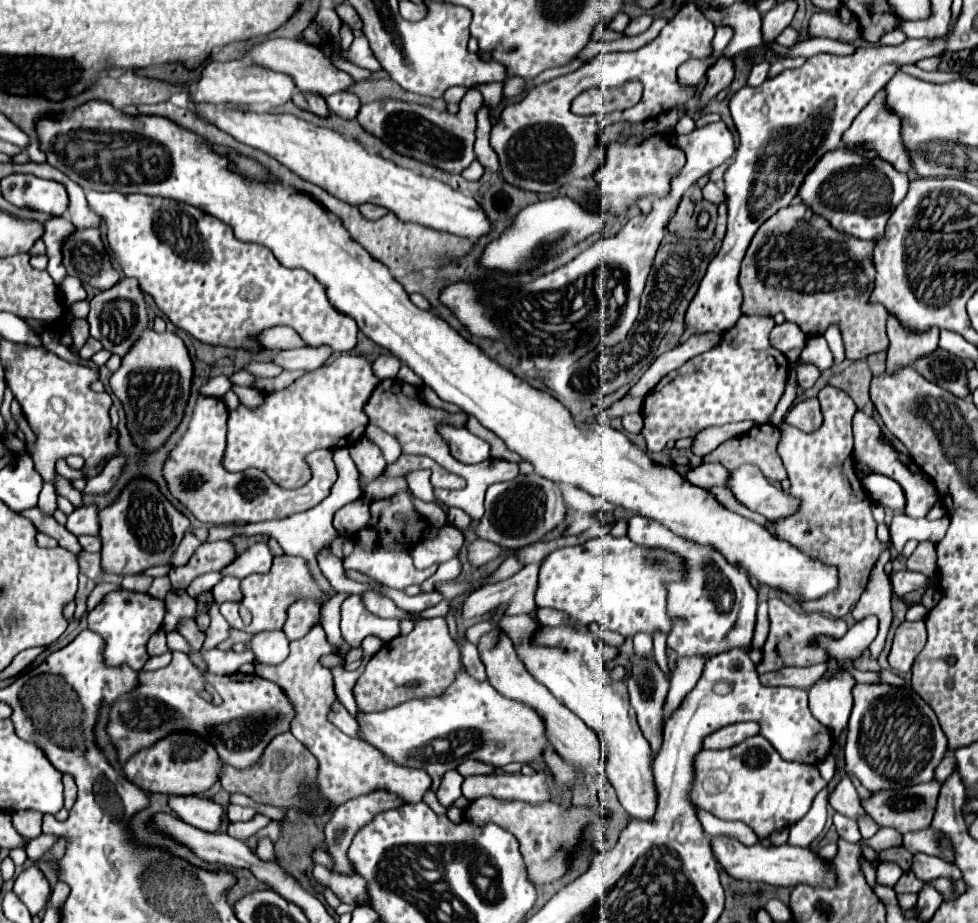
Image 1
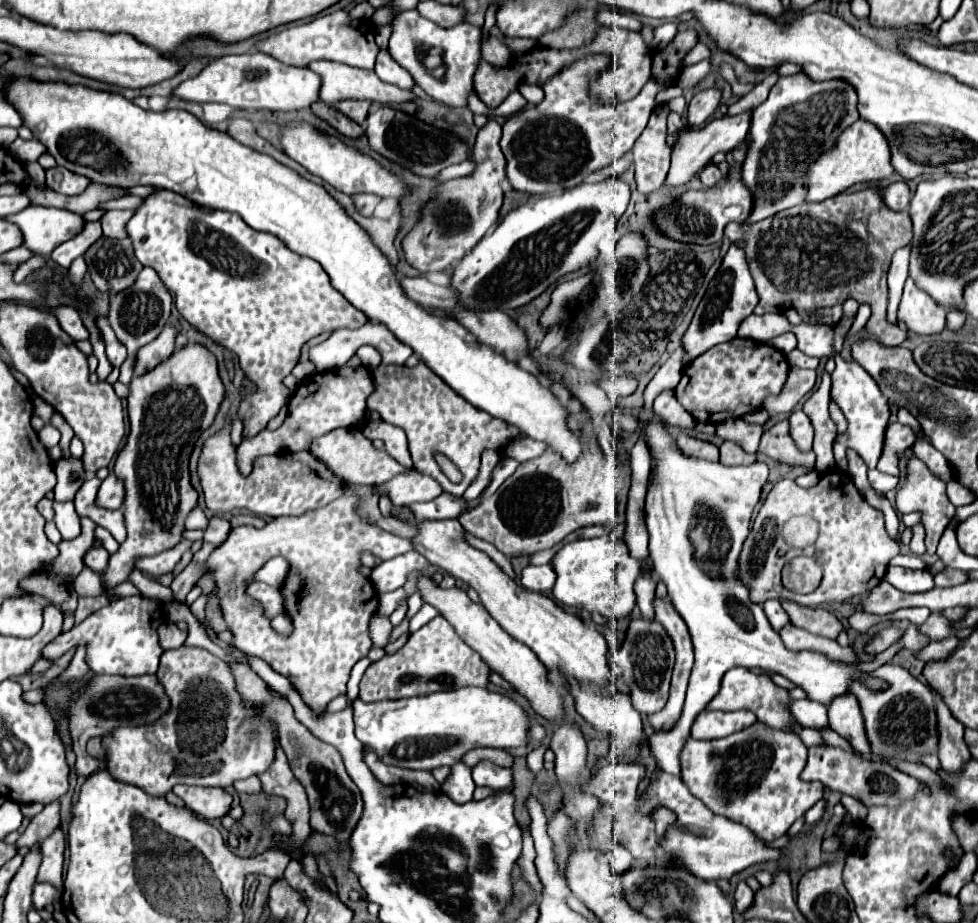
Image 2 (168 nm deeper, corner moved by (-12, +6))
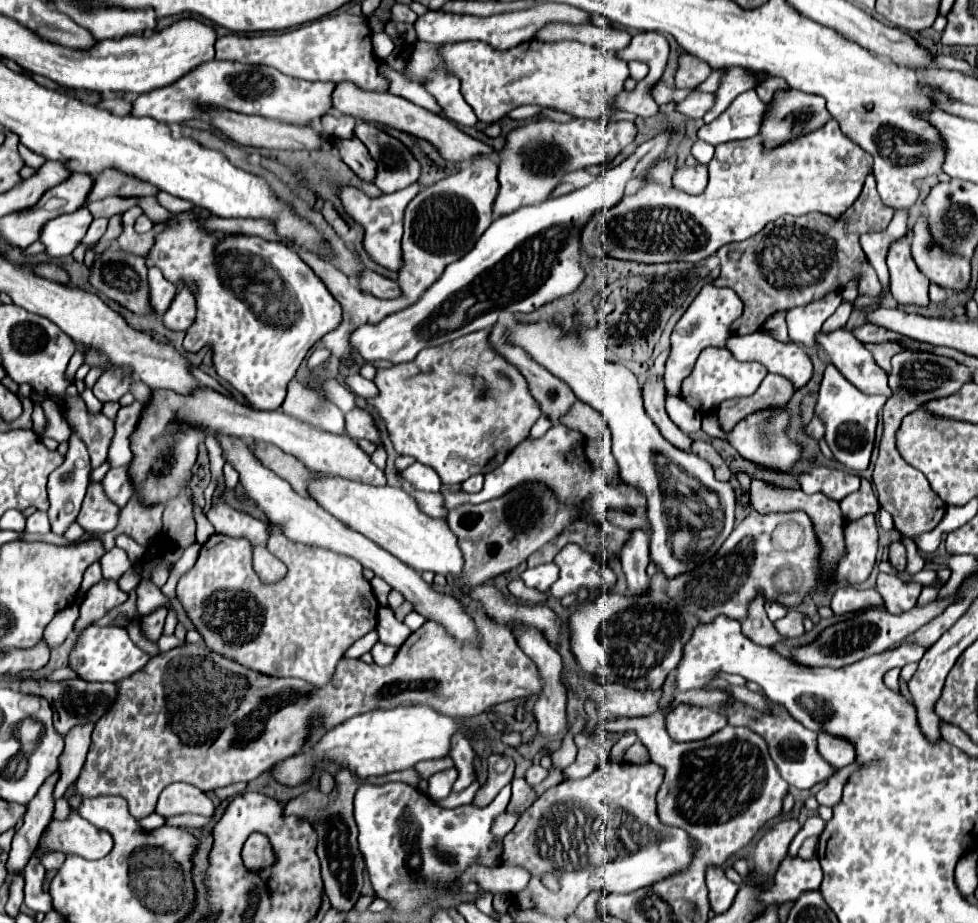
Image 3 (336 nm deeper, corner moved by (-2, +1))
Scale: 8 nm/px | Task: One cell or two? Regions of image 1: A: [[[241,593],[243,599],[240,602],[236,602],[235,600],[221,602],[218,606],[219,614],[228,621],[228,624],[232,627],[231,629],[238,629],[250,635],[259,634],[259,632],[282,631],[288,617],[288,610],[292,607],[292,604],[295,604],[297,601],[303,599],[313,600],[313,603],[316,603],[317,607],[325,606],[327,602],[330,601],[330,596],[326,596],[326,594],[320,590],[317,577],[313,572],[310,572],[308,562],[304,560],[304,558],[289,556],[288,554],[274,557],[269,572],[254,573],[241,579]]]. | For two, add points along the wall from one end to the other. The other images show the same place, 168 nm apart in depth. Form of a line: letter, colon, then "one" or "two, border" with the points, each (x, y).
A: one

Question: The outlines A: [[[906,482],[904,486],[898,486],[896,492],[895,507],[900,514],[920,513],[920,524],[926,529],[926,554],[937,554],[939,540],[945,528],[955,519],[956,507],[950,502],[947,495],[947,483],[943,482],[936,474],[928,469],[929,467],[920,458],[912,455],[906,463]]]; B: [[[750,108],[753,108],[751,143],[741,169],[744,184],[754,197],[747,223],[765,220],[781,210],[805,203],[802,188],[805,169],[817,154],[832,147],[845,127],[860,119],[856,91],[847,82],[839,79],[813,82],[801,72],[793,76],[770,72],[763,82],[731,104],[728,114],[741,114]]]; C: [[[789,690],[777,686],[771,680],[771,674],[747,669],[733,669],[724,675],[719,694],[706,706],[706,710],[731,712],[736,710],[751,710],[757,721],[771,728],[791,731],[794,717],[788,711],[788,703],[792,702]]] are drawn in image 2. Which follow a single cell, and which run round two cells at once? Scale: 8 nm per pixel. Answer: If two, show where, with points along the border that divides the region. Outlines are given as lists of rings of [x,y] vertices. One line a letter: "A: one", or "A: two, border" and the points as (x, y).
A: one
B: two, border (781, 76), (771, 86), (766, 99), (752, 107)
C: one

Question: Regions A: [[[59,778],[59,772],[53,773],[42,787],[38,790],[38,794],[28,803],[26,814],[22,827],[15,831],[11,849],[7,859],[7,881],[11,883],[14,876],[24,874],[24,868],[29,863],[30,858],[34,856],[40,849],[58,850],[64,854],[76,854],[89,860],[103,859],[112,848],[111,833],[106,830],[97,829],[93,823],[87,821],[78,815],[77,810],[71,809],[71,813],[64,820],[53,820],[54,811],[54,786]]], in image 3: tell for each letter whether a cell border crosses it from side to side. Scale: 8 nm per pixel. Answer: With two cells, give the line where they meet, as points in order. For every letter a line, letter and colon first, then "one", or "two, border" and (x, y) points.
A: two, border (52, 819), (43, 830), (38, 844), (40, 848)

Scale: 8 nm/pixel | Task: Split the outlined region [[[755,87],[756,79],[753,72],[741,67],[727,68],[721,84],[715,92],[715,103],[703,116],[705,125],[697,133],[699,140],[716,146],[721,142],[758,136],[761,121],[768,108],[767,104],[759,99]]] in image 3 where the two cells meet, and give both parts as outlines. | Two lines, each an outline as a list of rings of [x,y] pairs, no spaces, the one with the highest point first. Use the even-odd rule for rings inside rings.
[[[727,68],[719,88],[715,92],[715,103],[703,116],[705,124],[714,122],[721,113],[734,102],[734,99],[748,90],[755,90],[756,79],[753,72],[745,68]]]
[[[755,90],[745,91],[714,122],[701,127],[697,137],[716,146],[721,142],[758,136],[766,110],[767,104],[759,99]]]

